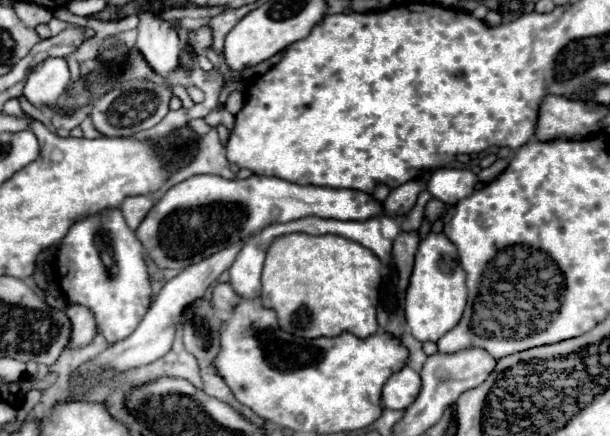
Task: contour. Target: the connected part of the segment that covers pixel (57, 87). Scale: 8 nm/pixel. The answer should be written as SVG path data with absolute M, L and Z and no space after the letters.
M48 58L30 72L24 96L38 108L50 108L58 102L70 82L70 70L66 58Z

